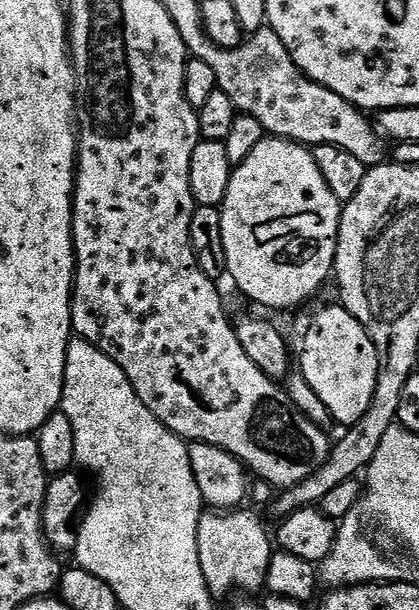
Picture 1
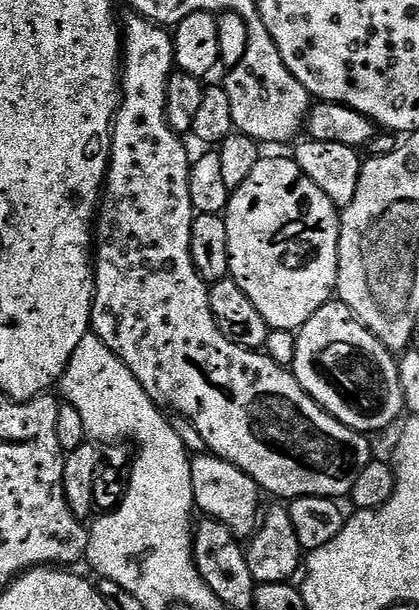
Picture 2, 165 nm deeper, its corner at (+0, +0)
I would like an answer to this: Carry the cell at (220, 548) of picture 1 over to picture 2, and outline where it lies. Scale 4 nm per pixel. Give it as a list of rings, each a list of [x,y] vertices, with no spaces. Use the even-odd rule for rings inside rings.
[[[196,454],[192,456],[190,482],[194,490],[196,508],[204,511],[205,517],[222,522],[238,538],[251,537],[262,516],[260,496],[262,489],[237,464],[223,460],[221,456]]]

